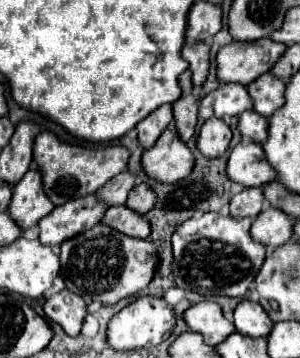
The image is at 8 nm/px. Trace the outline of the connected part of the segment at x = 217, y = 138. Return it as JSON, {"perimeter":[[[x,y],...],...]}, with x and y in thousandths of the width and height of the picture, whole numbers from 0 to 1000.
{"perimeter":[[[693,330],[653,385],[653,413],[687,441],[727,441],[760,419],[773,369],[733,330]]]}

